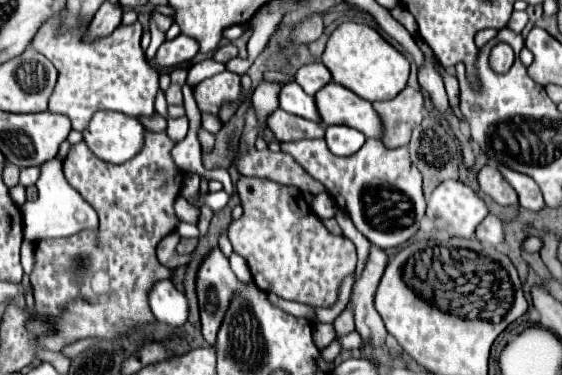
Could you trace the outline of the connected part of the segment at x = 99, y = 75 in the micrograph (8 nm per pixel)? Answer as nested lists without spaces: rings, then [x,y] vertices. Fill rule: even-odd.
[[[61,16],[47,20],[39,32],[33,38],[33,48],[37,52],[41,52],[43,56],[47,56],[55,68],[59,70],[59,80],[57,86],[49,98],[49,110],[55,114],[65,114],[71,124],[73,130],[83,132],[89,126],[91,116],[97,110],[115,110],[115,112],[123,112],[127,116],[155,116],[155,96],[159,92],[159,72],[149,64],[149,60],[145,58],[145,52],[141,48],[141,24],[135,22],[131,26],[121,24],[113,34],[95,40],[93,44],[83,44],[83,30],[81,32],[67,32],[67,34],[59,34],[59,24],[61,24]]]

